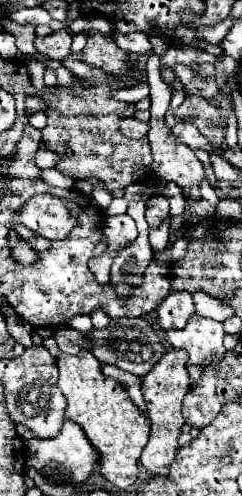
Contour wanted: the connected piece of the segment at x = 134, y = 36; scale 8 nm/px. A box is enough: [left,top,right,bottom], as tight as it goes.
[115,32,153,56]

